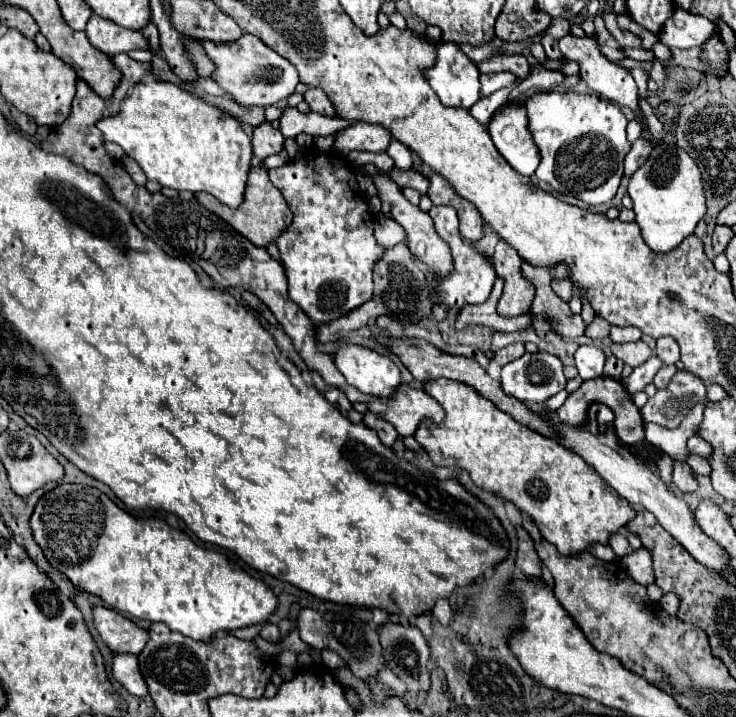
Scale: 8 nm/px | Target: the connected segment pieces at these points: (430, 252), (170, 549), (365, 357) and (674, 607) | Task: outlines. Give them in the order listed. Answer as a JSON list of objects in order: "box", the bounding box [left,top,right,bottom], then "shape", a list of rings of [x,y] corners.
[{"box":[372,172,452,276],"shape":[[[384,172],[372,174],[372,182],[374,182],[376,190],[378,190],[378,198],[380,198],[382,202],[388,202],[388,204],[392,206],[392,210],[390,210],[392,218],[406,230],[406,238],[408,238],[406,244],[408,244],[410,252],[412,252],[420,262],[424,262],[428,268],[436,270],[440,276],[446,276],[446,274],[452,270],[450,248],[448,248],[446,242],[442,242],[442,238],[436,234],[434,224],[432,224],[432,218],[430,218],[426,212],[422,212],[418,206],[412,206],[412,204],[402,196],[398,184],[396,184],[388,174],[384,174]]]},{"box":[30,484,278,642],"shape":[[[58,484],[38,500],[30,518],[30,528],[46,560],[58,572],[66,574],[76,588],[100,596],[112,610],[148,622],[162,622],[170,630],[194,640],[206,642],[218,630],[264,624],[278,606],[278,598],[272,590],[262,580],[246,574],[226,554],[198,546],[182,530],[170,528],[160,518],[134,518],[96,488],[86,488],[82,484]]]},{"box":[334,342,402,396],"shape":[[[344,342],[334,354],[334,364],[348,384],[364,394],[390,396],[402,382],[400,370],[388,358],[360,344]]]},{"box":[659,592,680,616],"shape":[[[673,592],[664,594],[659,602],[660,607],[668,612],[670,616],[676,616],[676,612],[678,612],[678,604],[680,604],[680,600],[678,600],[678,596]]]}]

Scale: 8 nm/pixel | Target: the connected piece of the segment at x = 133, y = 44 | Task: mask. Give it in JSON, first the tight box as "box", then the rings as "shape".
{"box":[86,14,150,54],"shape":[[[92,14],[90,22],[86,24],[86,36],[90,44],[94,44],[104,54],[118,54],[128,50],[150,50],[150,44],[146,42],[140,30],[122,28],[112,20],[100,18],[96,14]]]}

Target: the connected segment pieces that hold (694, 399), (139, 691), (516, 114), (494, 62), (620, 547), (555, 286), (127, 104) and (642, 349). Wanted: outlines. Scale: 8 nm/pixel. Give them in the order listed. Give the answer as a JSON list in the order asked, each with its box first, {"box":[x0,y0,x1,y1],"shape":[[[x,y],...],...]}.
[{"box":[642,370,706,428],"shape":[[[680,370],[666,390],[658,390],[654,398],[648,398],[642,418],[664,428],[678,428],[686,414],[702,400],[706,400],[706,384],[696,374]]]},{"box":[112,654,146,696],"shape":[[[114,654],[112,660],[114,678],[134,696],[146,696],[146,682],[138,670],[138,660],[134,654]]]},{"box":[488,102,540,176],"shape":[[[508,102],[496,110],[488,124],[488,132],[498,152],[522,176],[532,176],[540,164],[540,152],[528,132],[526,108],[518,102]]]},{"box":[490,54,528,78],"shape":[[[514,54],[514,56],[502,56],[502,58],[490,58],[490,70],[492,72],[512,72],[516,74],[518,78],[524,78],[528,76],[528,60],[522,56],[522,54]]]},{"box":[610,534,632,558],"shape":[[[612,534],[612,536],[610,536],[610,548],[614,550],[614,554],[616,554],[618,558],[622,558],[622,556],[626,556],[626,554],[632,552],[626,536],[622,536],[622,534]]]},{"box":[552,280,574,302],"shape":[[[560,280],[560,282],[552,282],[552,290],[564,300],[564,302],[570,302],[572,296],[574,296],[574,284],[570,280]]]},{"box":[96,78,252,208],"shape":[[[146,78],[124,98],[116,116],[102,118],[96,126],[106,142],[118,144],[140,164],[148,180],[180,192],[208,192],[230,208],[240,206],[252,162],[248,134],[236,118],[200,100],[182,86]]]},{"box":[612,342,654,368],"shape":[[[628,342],[628,344],[612,344],[612,352],[616,358],[620,358],[624,364],[636,368],[640,366],[642,362],[646,362],[648,358],[654,356],[654,352],[642,342]]]}]

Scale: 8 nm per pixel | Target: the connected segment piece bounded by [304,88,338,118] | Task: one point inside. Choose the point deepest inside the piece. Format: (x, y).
(318, 101)

